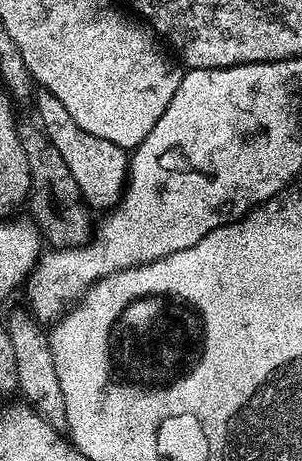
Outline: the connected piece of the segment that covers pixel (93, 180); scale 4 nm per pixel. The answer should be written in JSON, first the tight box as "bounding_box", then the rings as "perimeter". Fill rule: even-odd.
{"bounding_box":[32,90,128,210],"perimeter":[[[45,90],[35,91],[32,96],[33,104],[35,110],[38,111],[37,123],[52,142],[52,146],[56,146],[57,152],[64,157],[68,170],[72,170],[72,178],[76,178],[76,186],[80,186],[80,194],[85,198],[88,207],[92,210],[113,208],[121,200],[128,179],[127,149],[108,142],[106,138],[96,138],[96,134],[88,134],[88,130],[84,130],[84,126],[78,125],[76,118],[72,118],[72,114],[68,114],[68,110],[64,110],[64,106],[60,103],[60,98],[56,98],[56,94]]]}

